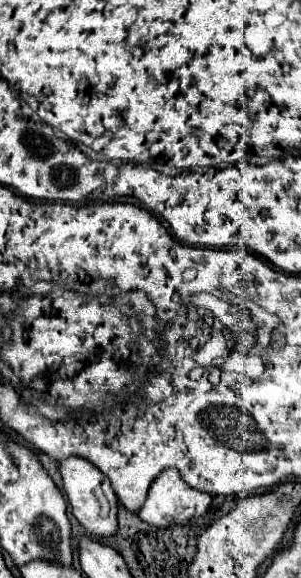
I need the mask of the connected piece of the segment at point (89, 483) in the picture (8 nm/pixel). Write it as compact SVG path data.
M65 459L59 465L59 471L63 475L63 487L67 493L67 499L73 507L73 515L75 519L85 527L87 535L93 539L105 539L105 537L113 537L117 533L117 497L111 489L109 479L93 465L87 463L85 459Z

